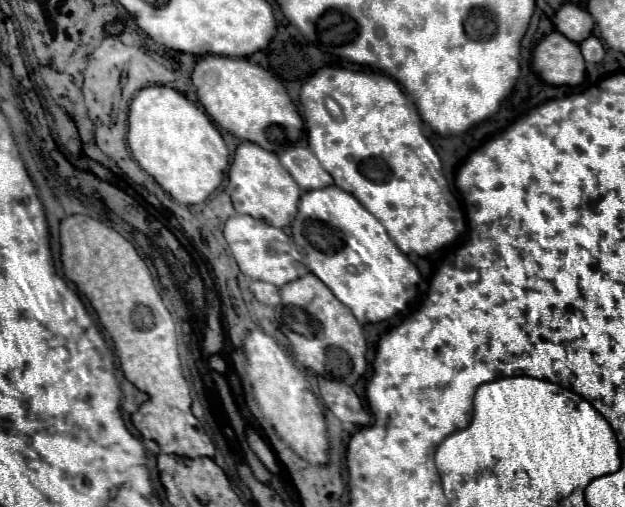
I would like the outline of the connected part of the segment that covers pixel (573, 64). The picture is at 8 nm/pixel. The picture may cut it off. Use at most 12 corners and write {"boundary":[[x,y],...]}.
{"boundary":[[559,32],[537,44],[533,70],[551,86],[586,76],[579,46]]}

